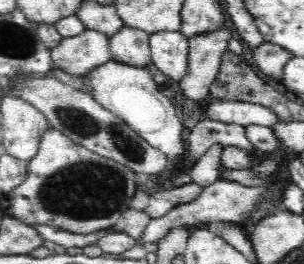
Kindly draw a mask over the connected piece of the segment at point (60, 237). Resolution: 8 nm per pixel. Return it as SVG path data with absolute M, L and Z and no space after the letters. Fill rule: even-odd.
M34 224L32 227L40 233L40 237L44 238L44 240L50 240L50 242L60 244L64 248L74 248L74 246L84 248L84 246L96 244L106 234L114 233L112 227L96 230L89 234L76 234L49 224Z

